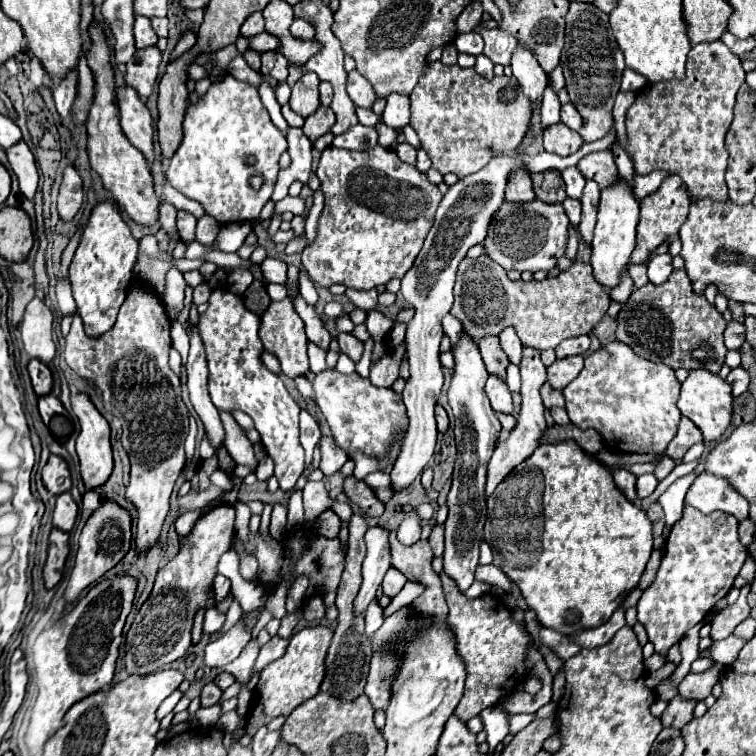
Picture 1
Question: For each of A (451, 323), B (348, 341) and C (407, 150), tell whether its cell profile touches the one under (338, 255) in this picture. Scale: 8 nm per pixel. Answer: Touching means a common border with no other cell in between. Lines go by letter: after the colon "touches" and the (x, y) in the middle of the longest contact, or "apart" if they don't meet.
A: apart
B: apart
C: touches (402, 159)

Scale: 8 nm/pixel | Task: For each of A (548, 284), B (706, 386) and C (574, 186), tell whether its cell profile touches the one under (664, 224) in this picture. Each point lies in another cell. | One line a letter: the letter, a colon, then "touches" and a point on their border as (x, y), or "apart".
A: apart
B: apart
C: apart

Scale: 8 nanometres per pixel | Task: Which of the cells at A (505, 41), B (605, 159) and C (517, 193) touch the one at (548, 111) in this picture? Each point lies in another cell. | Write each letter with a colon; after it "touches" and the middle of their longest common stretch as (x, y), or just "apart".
A: apart
B: apart
C: apart

